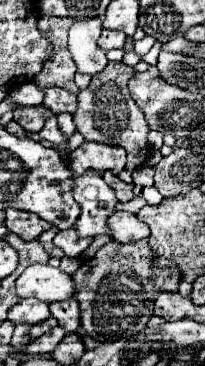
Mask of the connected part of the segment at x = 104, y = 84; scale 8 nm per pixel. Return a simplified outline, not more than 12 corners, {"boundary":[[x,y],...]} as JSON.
{"boundary":[[110,61],[78,93],[86,141],[122,145],[128,169],[150,155],[148,125],[128,93],[134,67]]}

